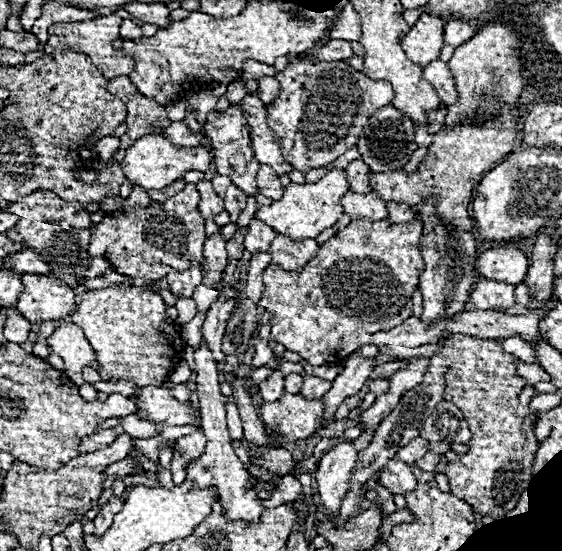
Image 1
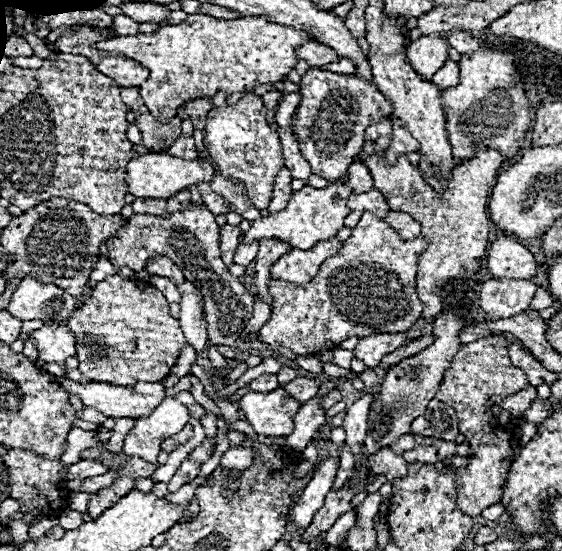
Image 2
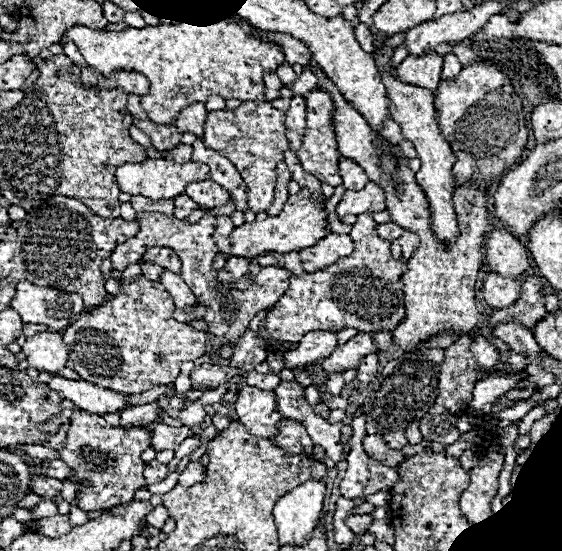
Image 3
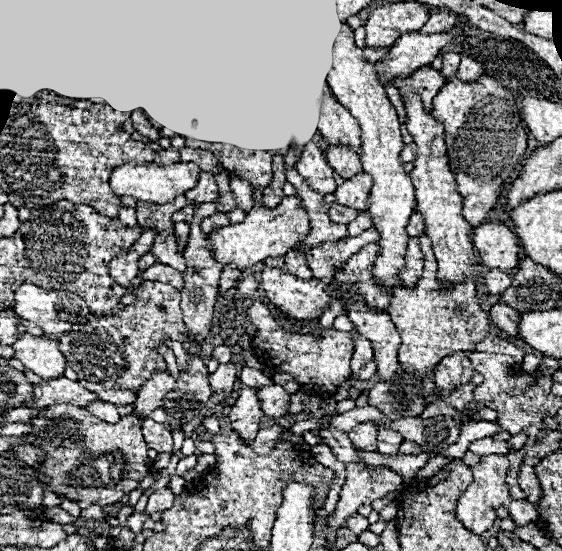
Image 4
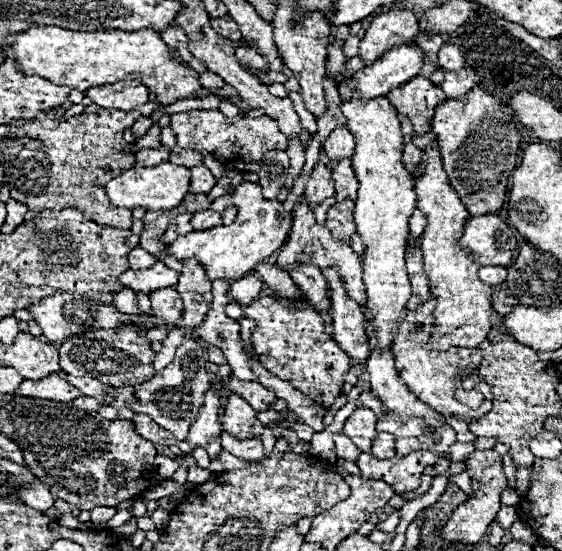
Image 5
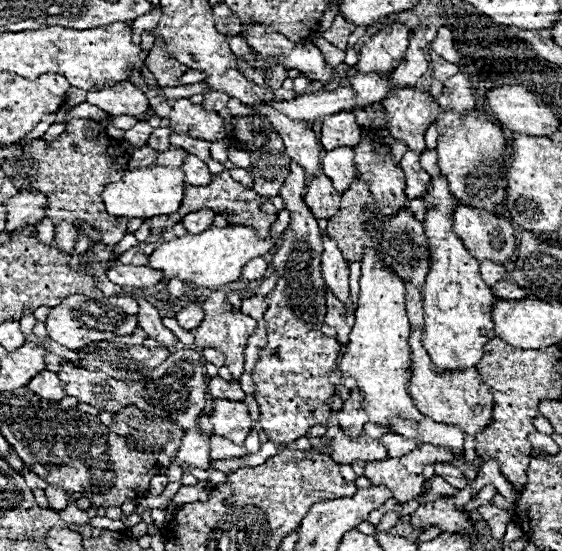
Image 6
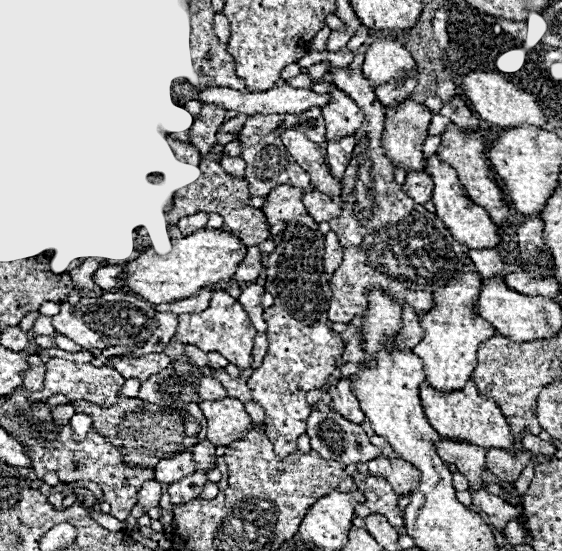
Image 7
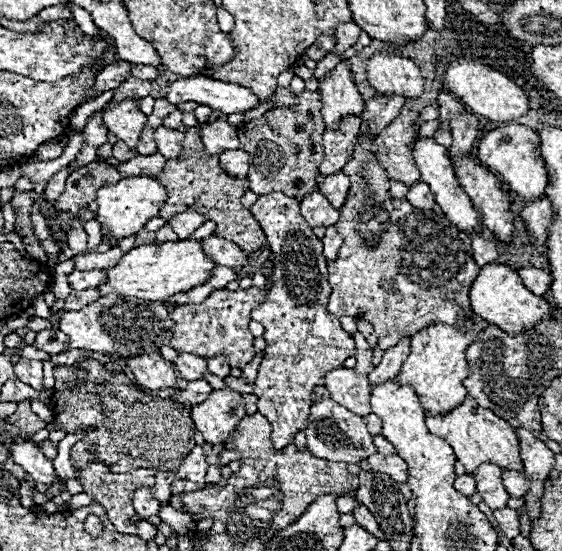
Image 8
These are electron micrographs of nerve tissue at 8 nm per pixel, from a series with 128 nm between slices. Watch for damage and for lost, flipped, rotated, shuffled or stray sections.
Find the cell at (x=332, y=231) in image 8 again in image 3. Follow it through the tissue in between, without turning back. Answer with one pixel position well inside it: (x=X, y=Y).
(x=365, y=373)

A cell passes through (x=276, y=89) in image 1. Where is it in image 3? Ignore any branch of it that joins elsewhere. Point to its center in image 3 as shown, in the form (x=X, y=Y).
(x=296, y=117)

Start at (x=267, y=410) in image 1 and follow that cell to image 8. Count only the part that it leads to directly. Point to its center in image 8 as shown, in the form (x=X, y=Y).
(x=222, y=412)

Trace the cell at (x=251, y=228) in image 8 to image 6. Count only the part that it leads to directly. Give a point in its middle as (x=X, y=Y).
(x=241, y=206)

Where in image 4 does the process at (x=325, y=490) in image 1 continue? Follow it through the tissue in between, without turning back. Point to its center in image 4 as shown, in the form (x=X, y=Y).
(x=293, y=535)

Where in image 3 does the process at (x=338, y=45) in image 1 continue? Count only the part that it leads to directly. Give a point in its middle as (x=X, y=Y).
(x=296, y=53)

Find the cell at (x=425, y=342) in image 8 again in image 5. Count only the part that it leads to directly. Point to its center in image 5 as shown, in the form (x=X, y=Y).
(x=463, y=310)

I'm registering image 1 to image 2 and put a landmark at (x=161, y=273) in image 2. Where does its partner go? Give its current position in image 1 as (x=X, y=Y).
(x=170, y=277)

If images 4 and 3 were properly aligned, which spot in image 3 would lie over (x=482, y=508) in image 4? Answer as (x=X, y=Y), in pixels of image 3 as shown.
(x=482, y=508)

